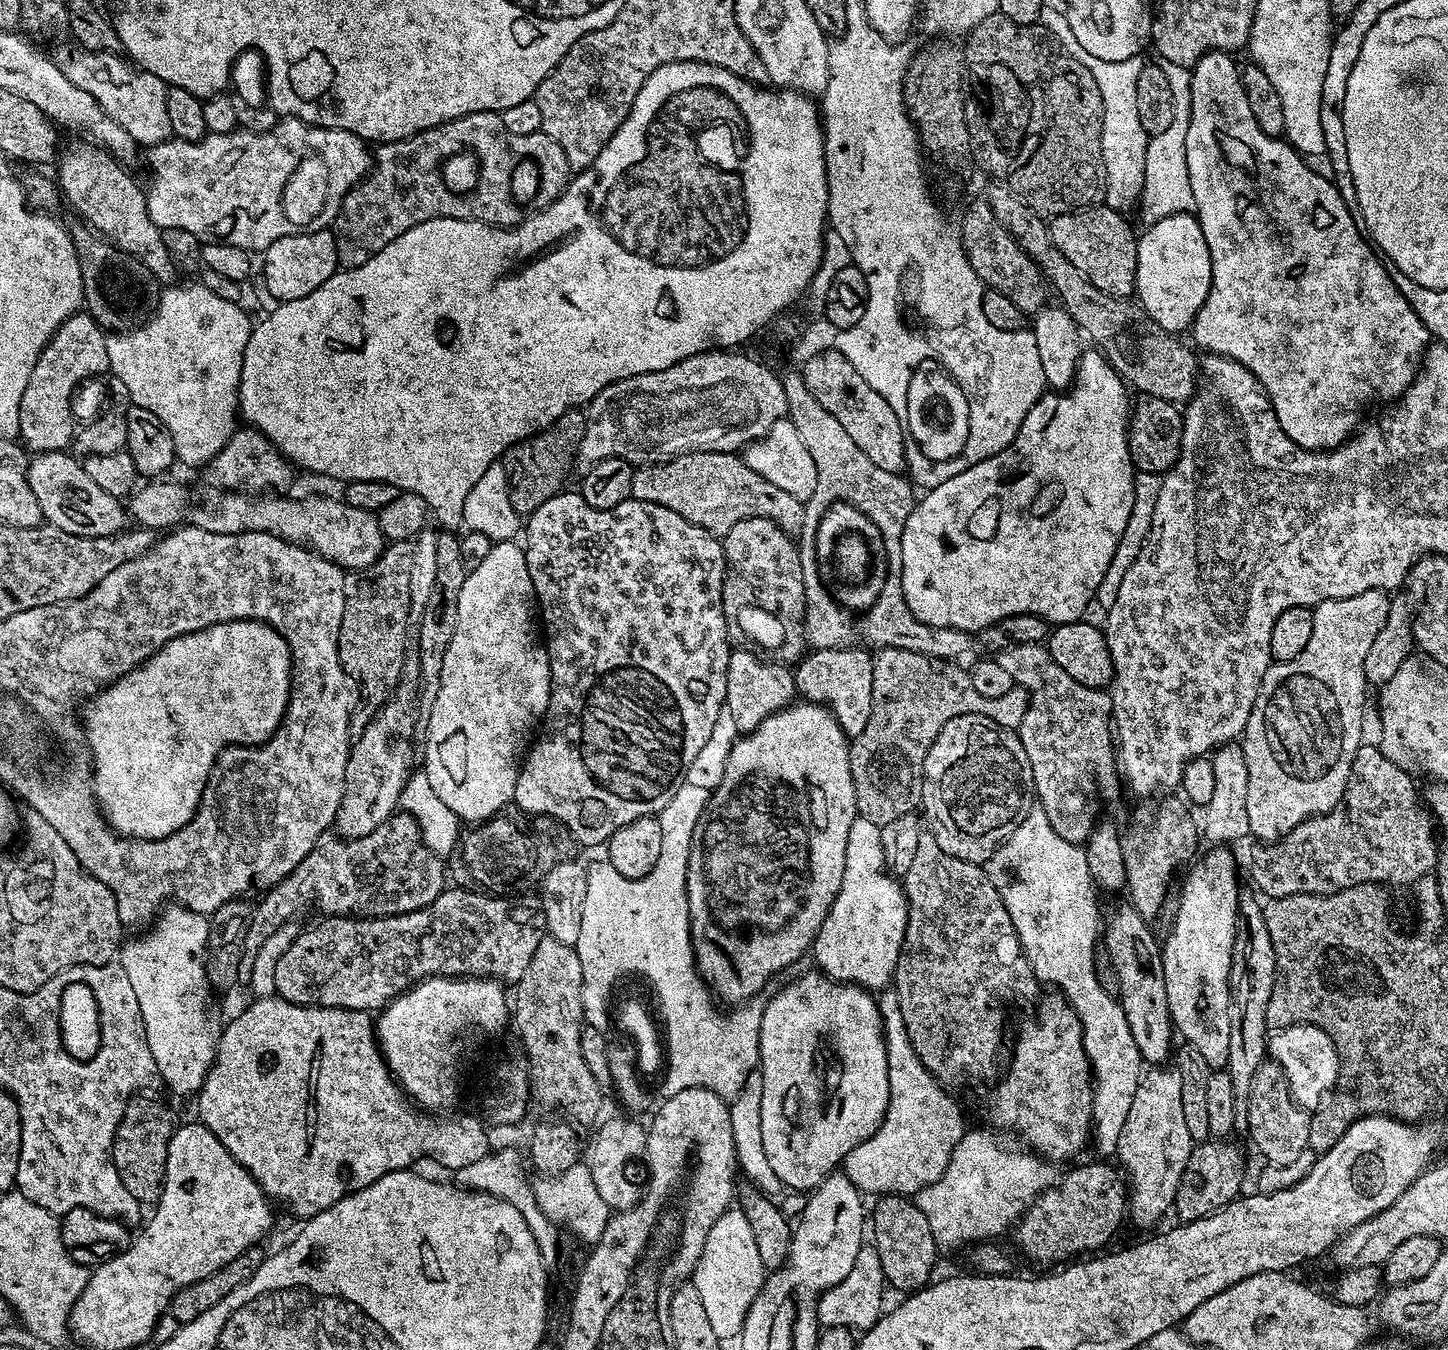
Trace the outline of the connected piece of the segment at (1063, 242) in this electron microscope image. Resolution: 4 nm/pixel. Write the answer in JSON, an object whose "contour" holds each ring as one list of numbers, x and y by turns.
{"contour":[[1093,206,1051,217,1048,233,1052,244,1084,275,1088,283,1117,298,1128,298,1136,290,1137,233,1132,233,1125,217,1107,206]]}

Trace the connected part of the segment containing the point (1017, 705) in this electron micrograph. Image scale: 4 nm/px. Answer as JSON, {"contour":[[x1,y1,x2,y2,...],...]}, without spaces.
{"contour":[[881,648,873,655,872,673,872,705,870,719,862,734,851,737,848,745,850,758,850,774,854,778,854,798,859,816,878,825,894,822,894,818,902,818,902,814,913,811,914,797,918,792,920,768,932,745,934,738,950,722,950,718,979,714,985,716,997,728,1005,730,1019,729,1022,714,1026,714,1028,693,1019,686,1013,686,1002,698,982,698,977,685,960,669,959,663,951,660,935,660,922,654,914,654,914,650,898,650,897,648]]}

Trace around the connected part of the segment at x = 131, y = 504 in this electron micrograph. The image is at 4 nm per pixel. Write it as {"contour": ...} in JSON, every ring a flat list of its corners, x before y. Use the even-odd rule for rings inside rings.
{"contour":[[148,482,139,490,132,493,127,501,126,508,136,519,135,523,141,528,157,530,172,530,181,522,187,522,193,528,210,530,214,534,238,534,239,532,269,532,288,540,291,544,303,544,311,548,319,556,325,556,333,560,345,570,365,568,375,562,384,553,386,541,380,521,373,513,355,508,344,503,343,499,327,500,324,496,308,496,305,500,287,500,289,497,284,494,249,494,246,492,225,492,212,494,205,504,192,504,192,496,180,484,160,484,164,482]]}

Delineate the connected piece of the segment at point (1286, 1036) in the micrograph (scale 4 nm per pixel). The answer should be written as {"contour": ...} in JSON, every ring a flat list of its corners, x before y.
{"contour":[[1292,1024,1271,1033,1267,1041,1267,1055,1282,1070,1284,1081,1292,1091,1292,1099,1305,1110,1321,1107,1320,1099,1327,1097,1335,1089,1336,1078,1340,1074,1340,1059,1334,1042,1313,1024]]}

